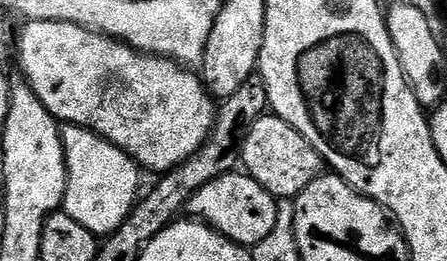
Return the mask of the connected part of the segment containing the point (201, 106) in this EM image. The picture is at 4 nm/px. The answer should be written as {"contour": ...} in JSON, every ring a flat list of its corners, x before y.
{"contour":[[26,21,23,24,22,34,18,37,18,61,22,64,21,76,36,91,40,103,48,107,48,111,60,123,78,125,82,129,90,129,97,137,103,137,108,143,120,147,143,170,151,169,155,175,163,175,171,169,188,160,209,139,211,129,215,123,216,101,202,84,201,76,189,68,180,67,179,62,171,61,168,57,158,57,154,53,142,53,139,49,133,49,124,41,117,41,115,37,108,37,96,29,85,29,83,25,76,23,64,23,63,21]]}

